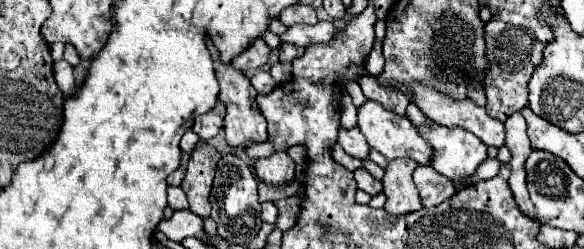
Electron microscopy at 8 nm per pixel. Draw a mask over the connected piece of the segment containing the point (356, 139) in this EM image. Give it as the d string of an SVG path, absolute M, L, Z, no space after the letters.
M340 128L338 132L338 144L354 158L358 160L364 160L368 158L368 150L370 146L366 144L366 140L362 140L362 132L358 132L358 128Z

